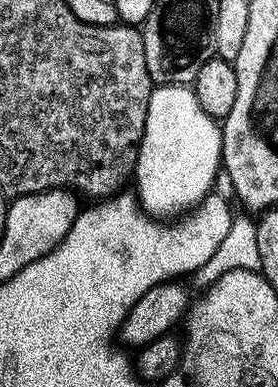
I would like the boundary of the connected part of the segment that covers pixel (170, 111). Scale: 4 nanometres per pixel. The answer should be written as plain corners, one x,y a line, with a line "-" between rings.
154,85
148,99
146,126
136,145
136,164
132,173
138,177
137,200
147,213
166,219
169,213
181,214
202,204
211,192
214,176
219,176
222,164
222,130
219,122
200,107
193,88
189,85

